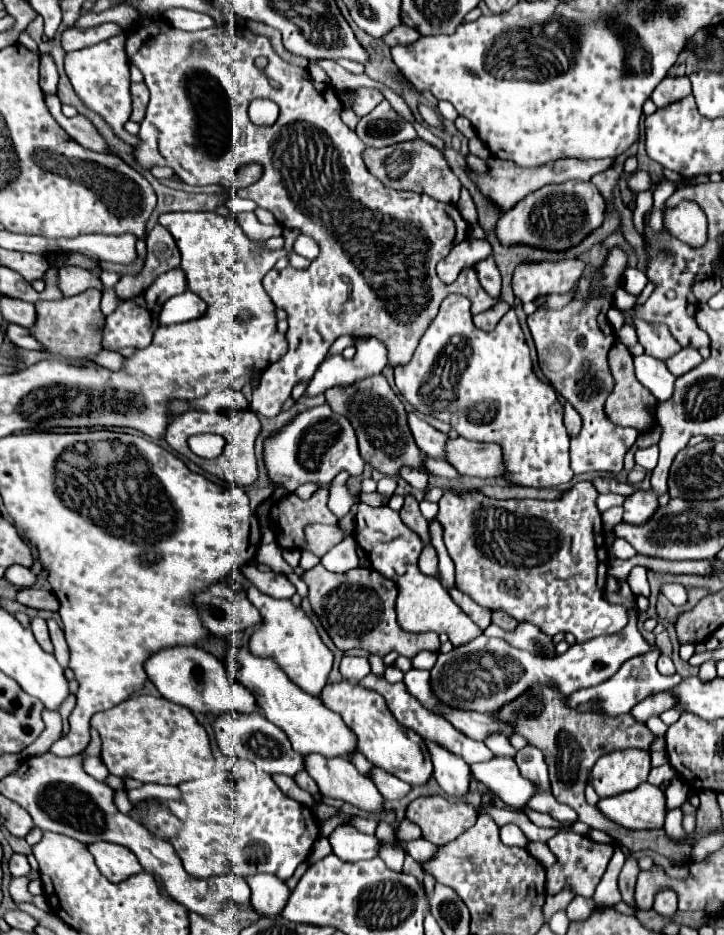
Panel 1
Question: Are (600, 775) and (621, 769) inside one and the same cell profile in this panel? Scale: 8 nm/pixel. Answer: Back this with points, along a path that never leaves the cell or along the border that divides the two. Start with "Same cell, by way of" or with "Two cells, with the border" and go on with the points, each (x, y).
Same cell, by way of (610, 772)

